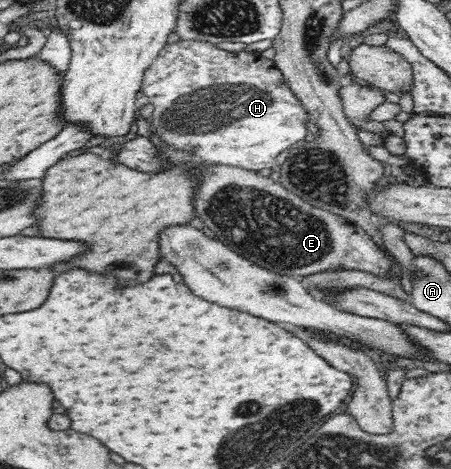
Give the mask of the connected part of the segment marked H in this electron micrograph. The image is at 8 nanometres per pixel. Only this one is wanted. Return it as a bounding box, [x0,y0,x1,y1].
[140,39,309,171]

